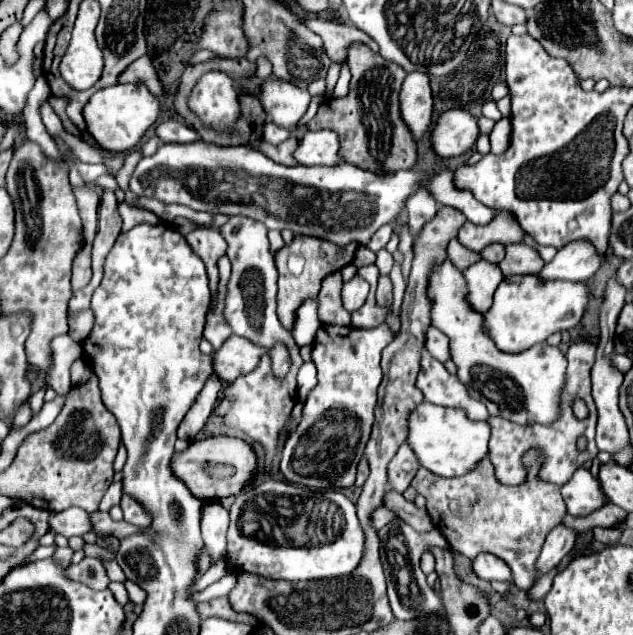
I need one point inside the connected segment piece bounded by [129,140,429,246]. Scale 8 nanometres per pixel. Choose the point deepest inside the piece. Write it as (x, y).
(343, 204)

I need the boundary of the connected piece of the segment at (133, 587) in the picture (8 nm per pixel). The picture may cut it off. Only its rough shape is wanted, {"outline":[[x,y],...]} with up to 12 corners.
{"outline":[[125,580],[129,600],[141,604],[145,594],[135,582]]}

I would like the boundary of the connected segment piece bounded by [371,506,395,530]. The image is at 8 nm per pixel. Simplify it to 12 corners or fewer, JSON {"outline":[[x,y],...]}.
{"outline":[[385,506],[373,512],[371,522],[377,530],[381,530],[391,518],[389,512]]}

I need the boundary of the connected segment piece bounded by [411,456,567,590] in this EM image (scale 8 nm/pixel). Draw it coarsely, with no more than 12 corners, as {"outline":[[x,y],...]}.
{"outline":[[419,468],[435,528],[471,560],[499,556],[521,590],[567,514],[557,484]]}

